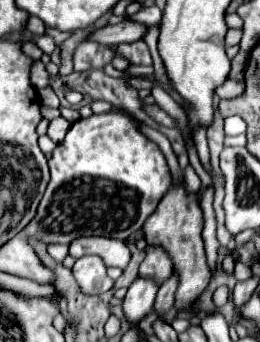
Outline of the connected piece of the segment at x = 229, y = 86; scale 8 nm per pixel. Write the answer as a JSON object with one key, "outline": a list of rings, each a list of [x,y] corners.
{"outline":[[[226,79],[220,87],[216,87],[216,95],[220,97],[220,99],[230,99],[230,97],[236,97],[236,95],[240,95],[244,91],[244,85],[240,85],[238,81],[232,81],[232,79]]]}

